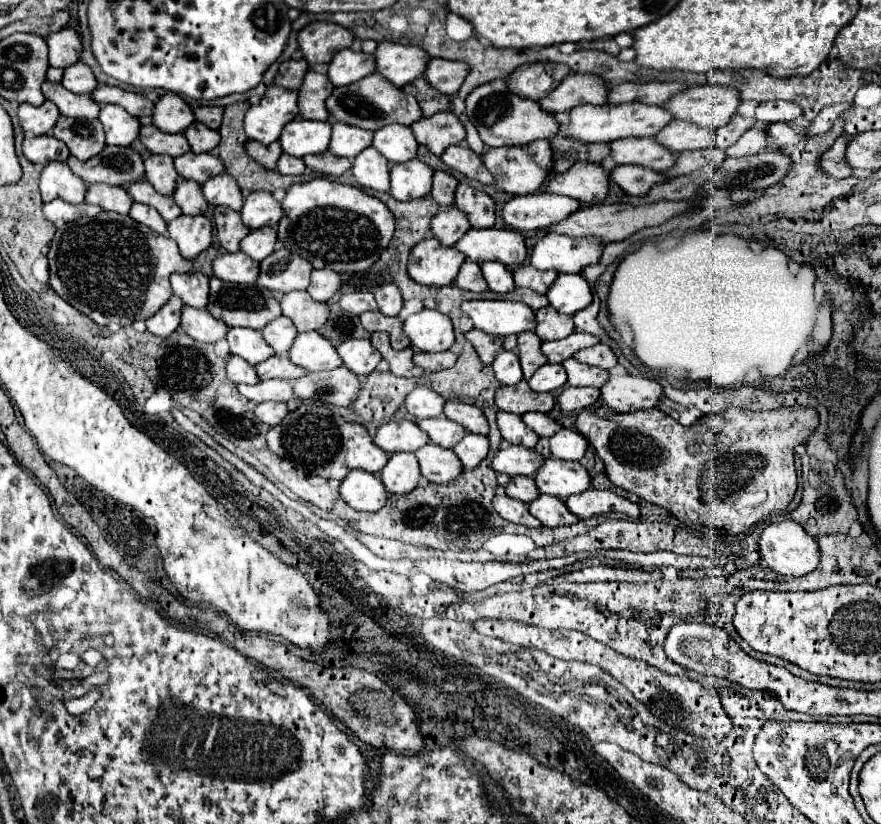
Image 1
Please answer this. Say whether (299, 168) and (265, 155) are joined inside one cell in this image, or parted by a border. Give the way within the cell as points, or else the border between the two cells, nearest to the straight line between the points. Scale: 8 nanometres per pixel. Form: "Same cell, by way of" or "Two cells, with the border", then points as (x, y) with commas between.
Two cells, with the border (276, 170), (278, 160), (281, 158), (281, 155), (284, 152)

